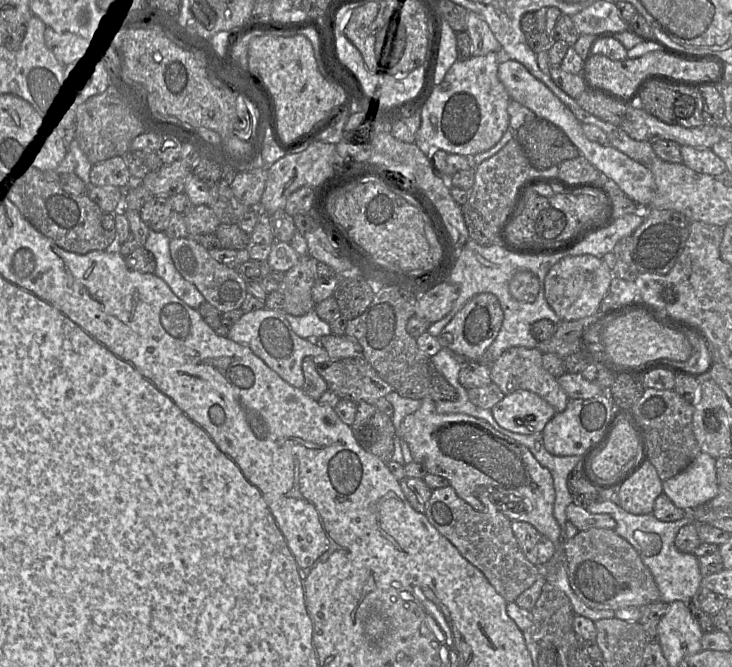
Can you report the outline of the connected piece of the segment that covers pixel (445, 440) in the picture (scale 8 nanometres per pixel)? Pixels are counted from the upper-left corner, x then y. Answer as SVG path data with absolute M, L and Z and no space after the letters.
M421 401L421 407L414 413L412 414L409 414L407 415L403 421L401 422L400 424L400 427L396 430L396 437L398 437L400 440L406 442L409 446L409 449L410 449L410 452L412 454L412 457L413 457L413 461L416 462L416 463L419 463L421 464L426 470L427 470L427 473L430 473L430 474L433 474L433 475L438 475L438 476L441 476L443 478L446 478L448 481L449 481L449 484L450 486L455 490L457 496L459 498L461 498L462 500L464 500L467 504L469 504L474 510L478 511L478 512L487 512L487 508L479 501L479 495L481 494L484 494L484 490L487 489L491 492L491 490L496 490L496 491L499 491L501 494L503 494L505 497L508 498L508 503L511 503L513 505L511 506L505 506L505 504L502 503L502 512L503 514L512 522L512 521L522 521L522 522L528 522L530 523L542 536L545 536L547 537L549 540L551 540L554 545L555 545L555 552L556 552L556 547L562 547L561 545L561 528L557 522L557 520L555 519L554 515L553 515L553 506L554 506L554 501L555 501L555 490L554 490L554 485L553 485L553 478L552 478L552 475L550 473L550 471L546 468L546 467L543 467L535 458L534 456L531 454L531 452L529 451L529 449L520 444L520 443L517 443L515 440L497 432L496 430L494 430L485 420L482 420L482 419L478 419L476 417L473 417L473 416L470 416L470 415L467 415L467 414L462 414L462 413L457 413L457 414L439 414L436 412L435 410L435 403L432 402L432 401Z

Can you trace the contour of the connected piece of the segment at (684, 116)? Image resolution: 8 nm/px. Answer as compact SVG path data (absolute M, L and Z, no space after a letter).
M652 81L641 92L637 104L659 120L685 128L705 125L700 89Z

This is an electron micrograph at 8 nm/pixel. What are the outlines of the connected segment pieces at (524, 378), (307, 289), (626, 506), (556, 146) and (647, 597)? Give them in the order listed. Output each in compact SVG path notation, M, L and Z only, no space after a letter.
M511 347L505 350L491 365L491 381L504 395L517 390L529 390L549 403L556 413L565 410L569 398L557 381L557 377L546 371L542 365L542 352L537 348Z
M310 255L300 256L297 264L285 273L279 290L284 295L286 315L303 316L315 309L312 287L318 277L317 263Z
M647 461L618 492L618 505L631 514L651 514L656 498L663 493L662 480Z
M536 117L514 131L531 167L545 170L580 155L567 134L548 120Z
M590 528L564 542L569 585L574 594L593 610L636 607L660 601L660 592L650 570L637 551L613 529Z

